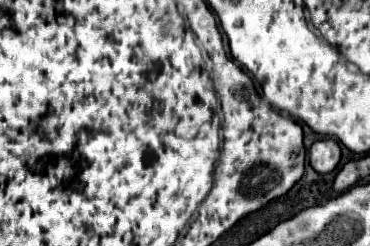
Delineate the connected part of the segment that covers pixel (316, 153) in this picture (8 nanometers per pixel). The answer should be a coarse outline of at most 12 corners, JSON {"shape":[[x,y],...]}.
{"shape":[[334,139],[310,147],[310,165],[330,173],[340,163],[340,147]]}

